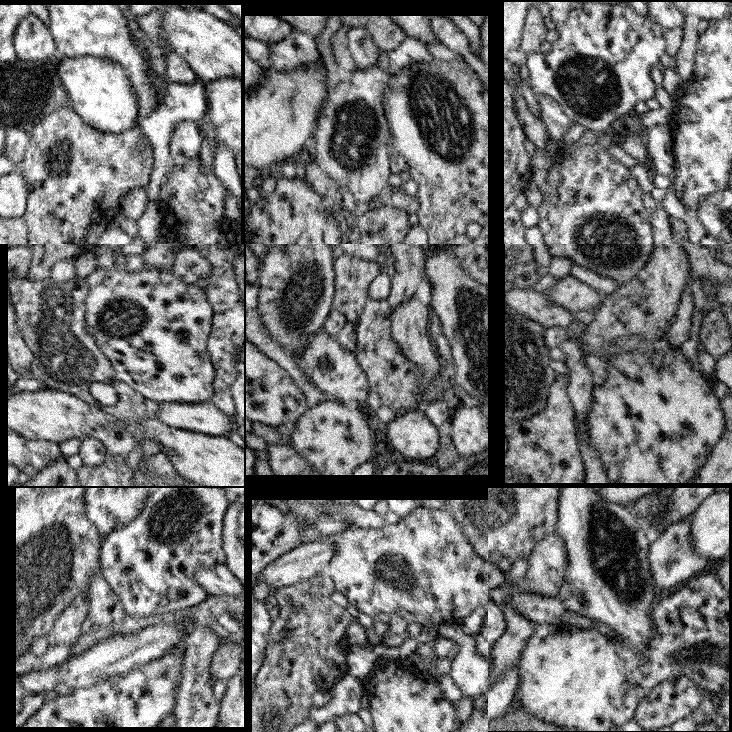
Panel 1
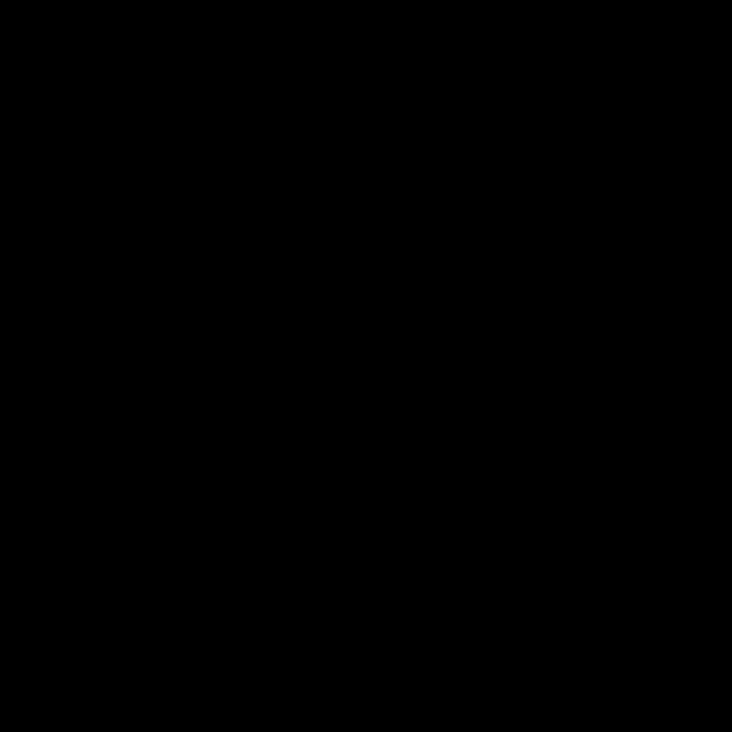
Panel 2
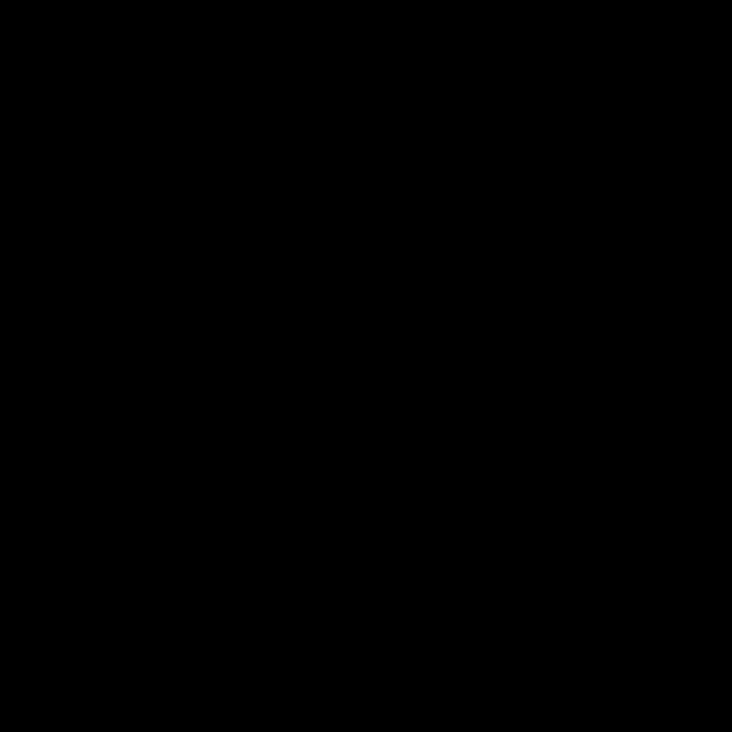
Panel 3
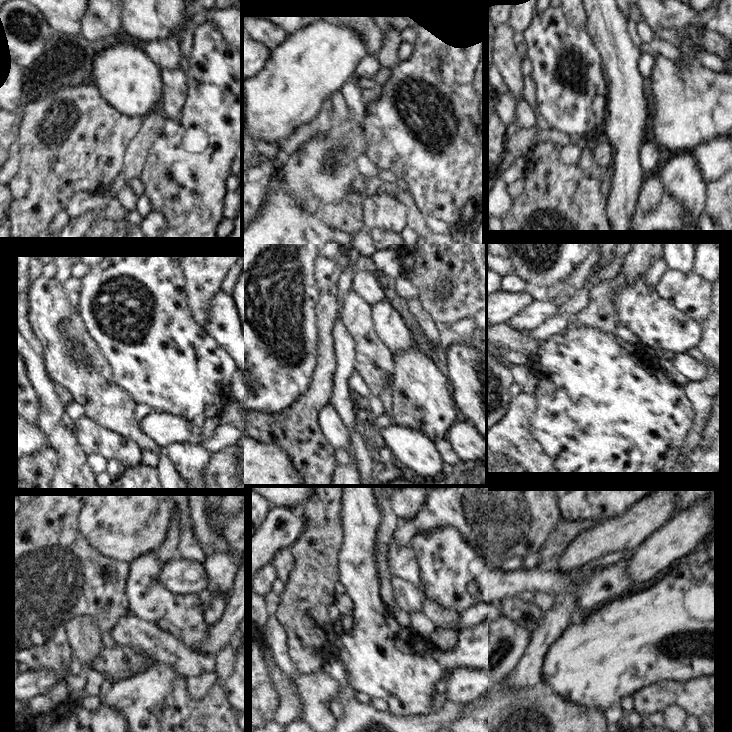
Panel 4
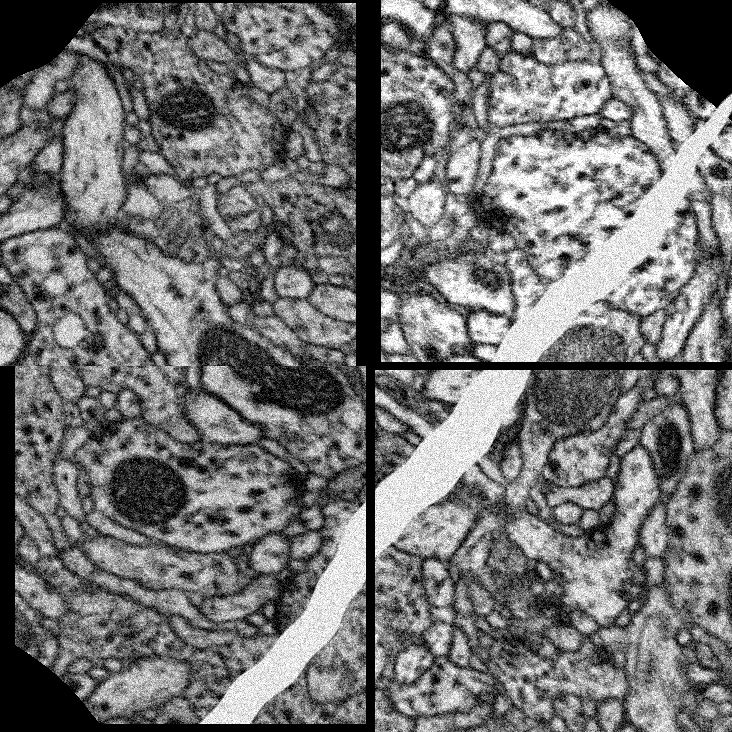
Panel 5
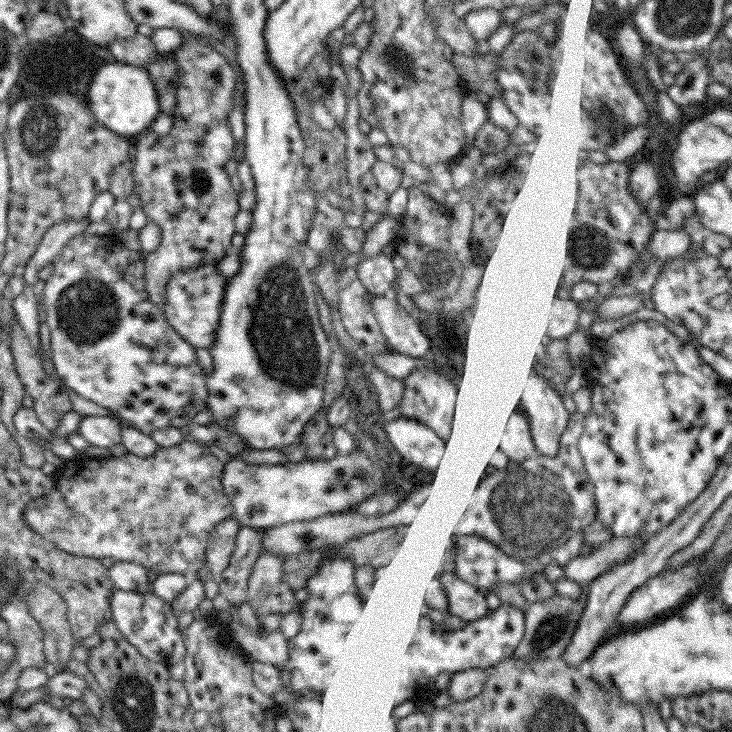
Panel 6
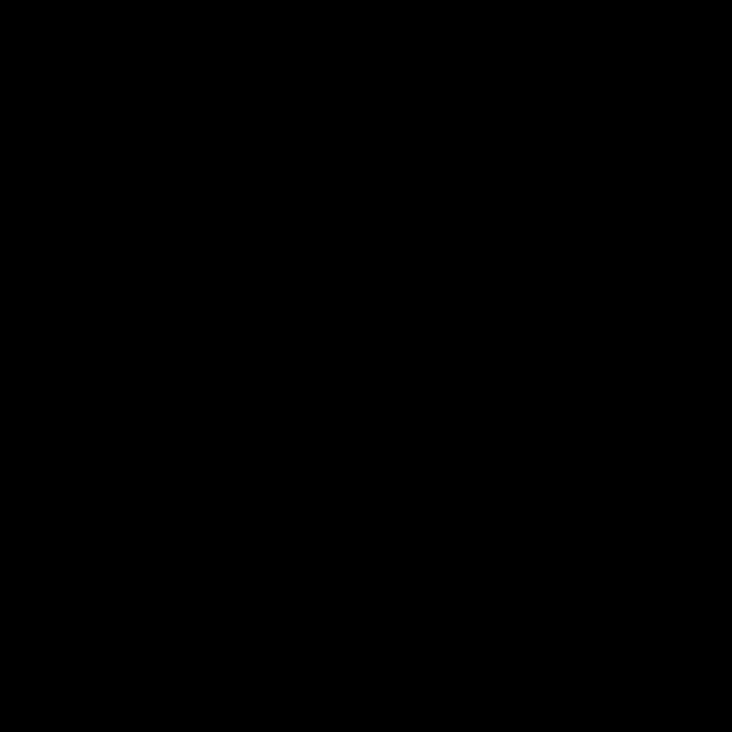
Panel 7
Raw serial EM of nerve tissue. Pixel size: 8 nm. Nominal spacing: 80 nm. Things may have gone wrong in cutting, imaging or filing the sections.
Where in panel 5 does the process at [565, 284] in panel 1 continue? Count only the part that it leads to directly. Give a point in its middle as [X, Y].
[426, 203]

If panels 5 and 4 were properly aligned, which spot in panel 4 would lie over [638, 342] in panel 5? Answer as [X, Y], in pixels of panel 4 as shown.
[539, 537]

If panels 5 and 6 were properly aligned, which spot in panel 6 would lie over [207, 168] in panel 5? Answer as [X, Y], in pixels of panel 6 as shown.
[381, 126]

